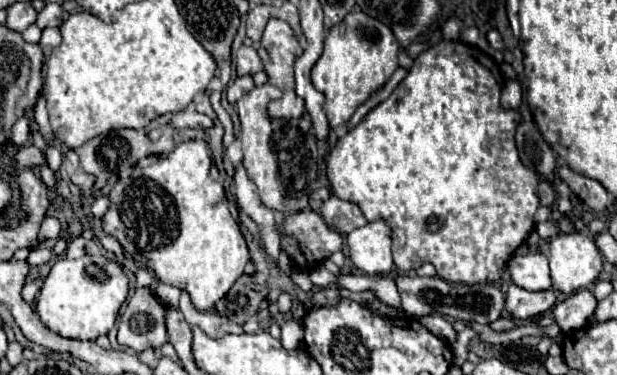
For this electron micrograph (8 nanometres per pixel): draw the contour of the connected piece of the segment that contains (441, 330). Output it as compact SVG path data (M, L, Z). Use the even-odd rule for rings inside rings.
M430 314L424 316L420 322L422 322L432 334L436 334L438 338L442 338L442 340L446 342L452 342L452 340L456 338L456 331L453 326L442 316Z

